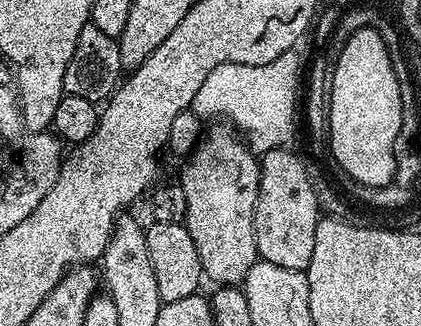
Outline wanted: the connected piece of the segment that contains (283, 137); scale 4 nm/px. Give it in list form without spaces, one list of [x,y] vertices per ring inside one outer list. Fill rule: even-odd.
[[[290,49],[270,64],[251,66],[250,64],[227,62],[214,68],[214,72],[210,72],[210,76],[206,76],[202,88],[198,88],[191,109],[204,120],[207,118],[229,118],[244,133],[241,134],[243,141],[247,142],[253,151],[263,152],[287,147],[291,143],[288,141],[296,134],[296,97],[299,99],[302,94],[300,58],[296,53],[295,49]]]

